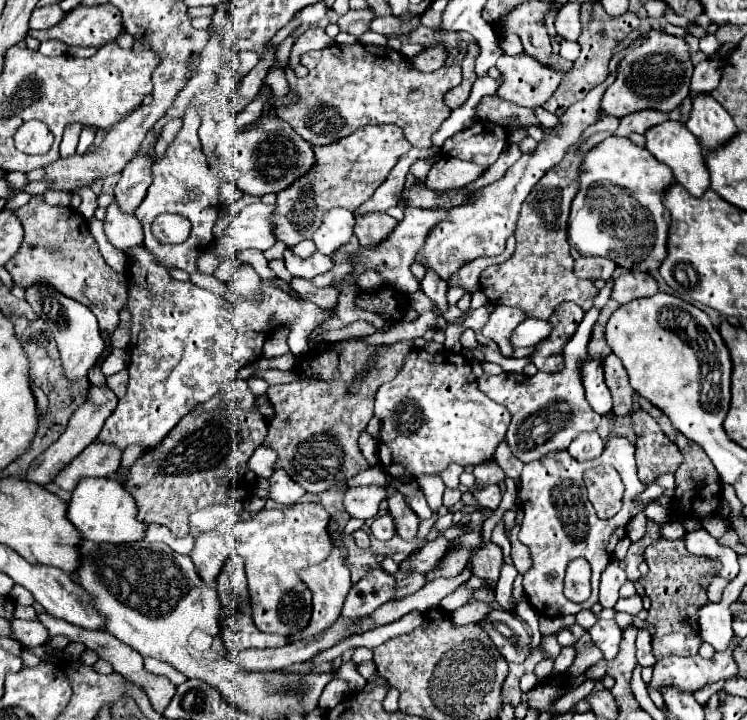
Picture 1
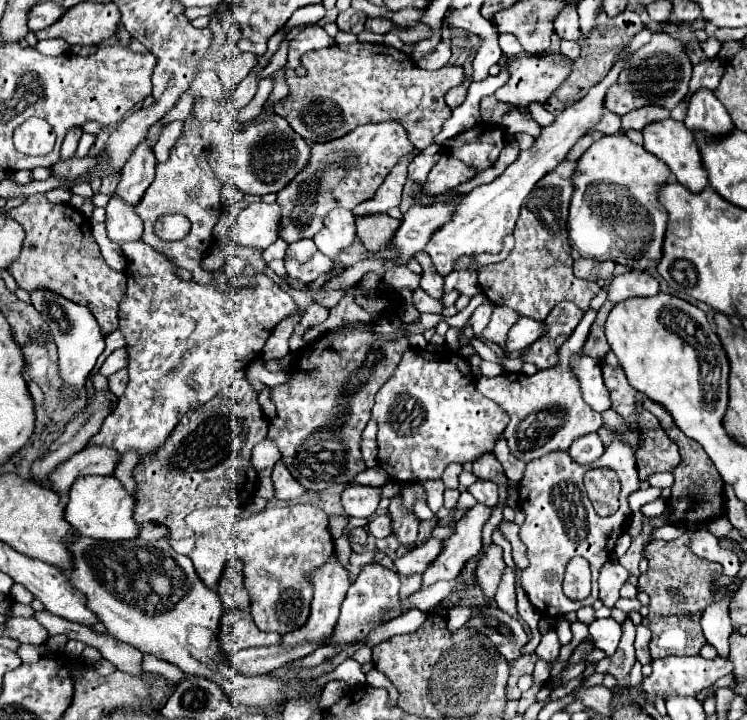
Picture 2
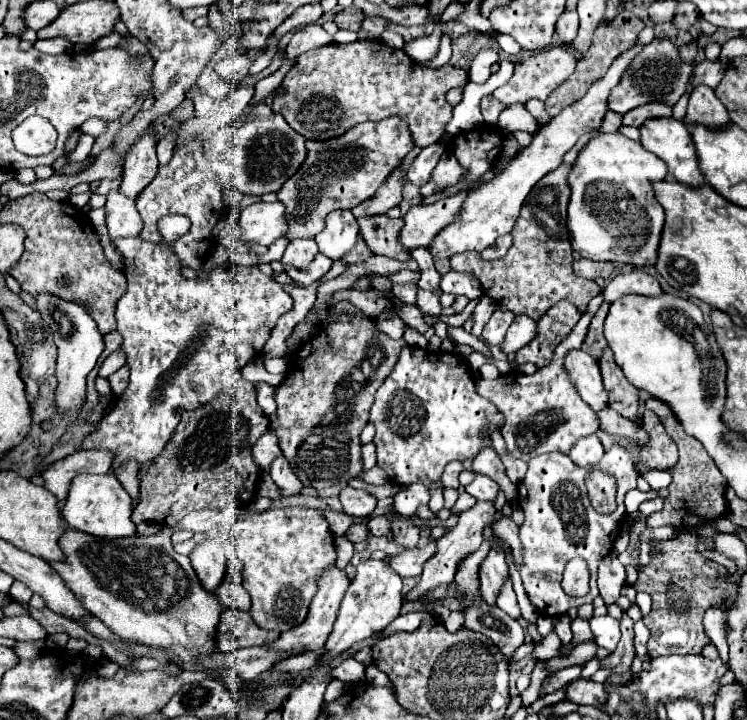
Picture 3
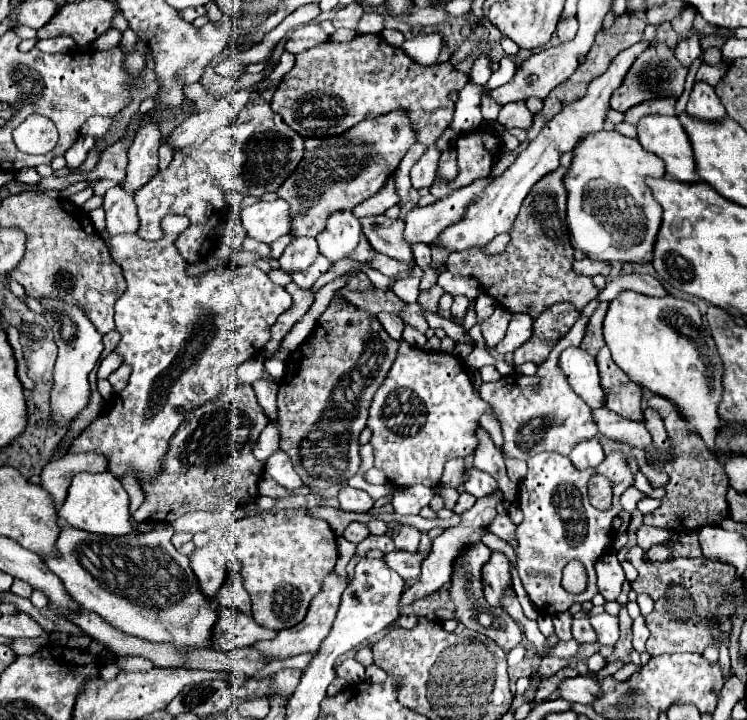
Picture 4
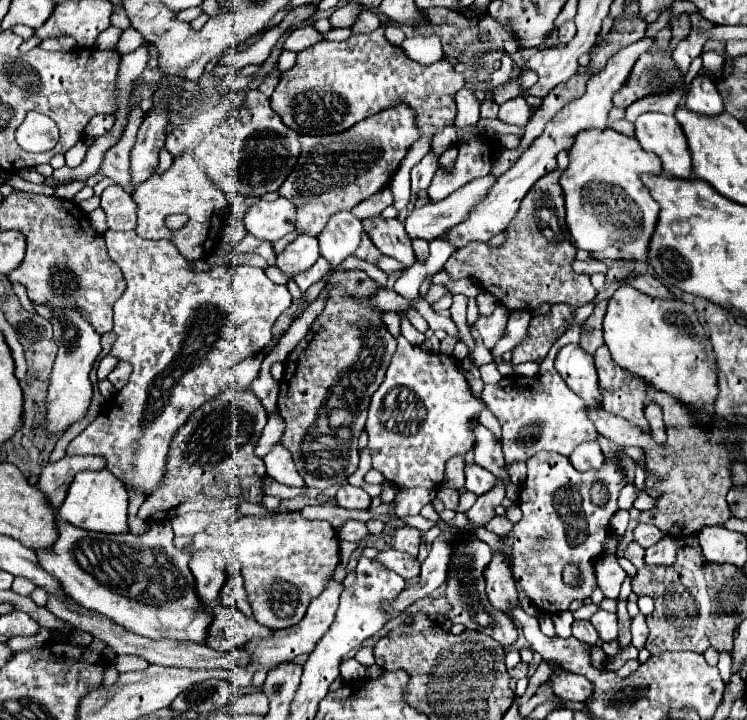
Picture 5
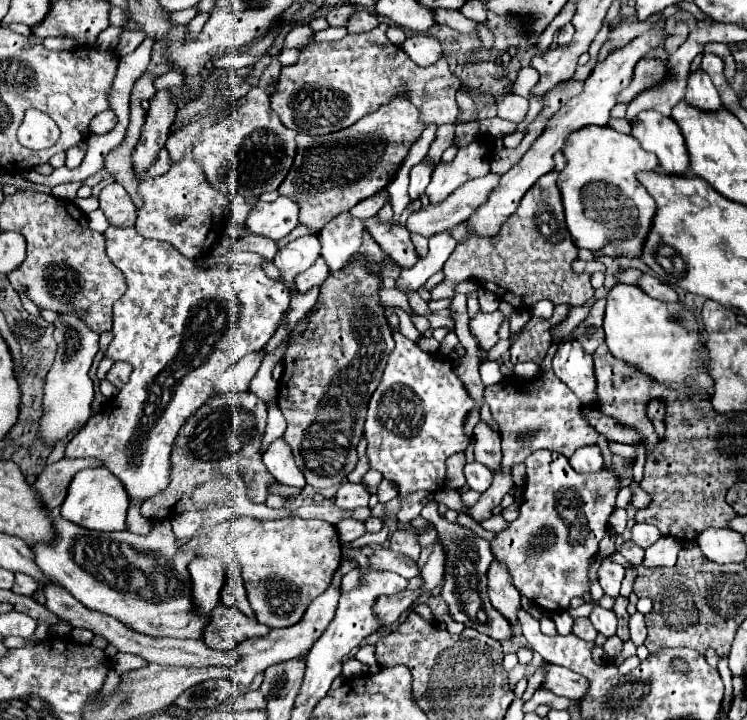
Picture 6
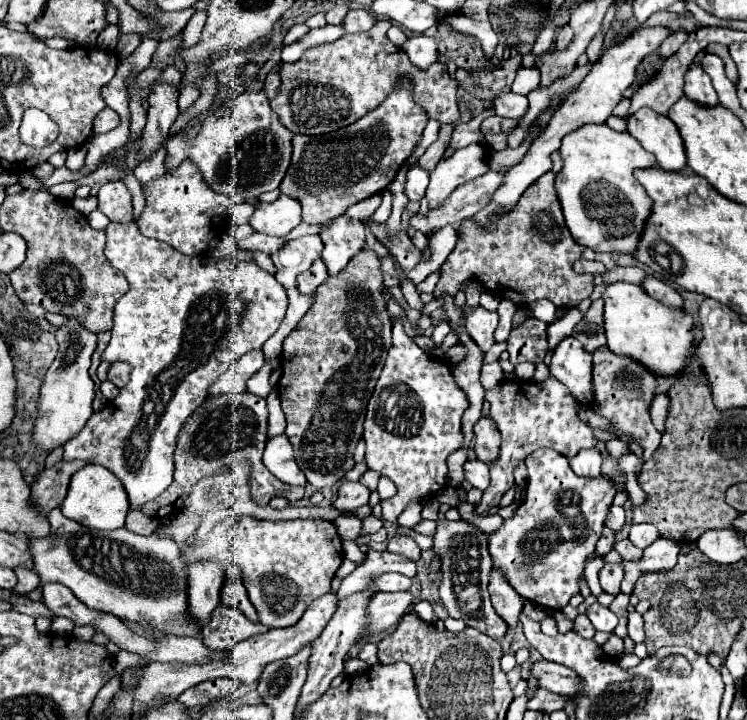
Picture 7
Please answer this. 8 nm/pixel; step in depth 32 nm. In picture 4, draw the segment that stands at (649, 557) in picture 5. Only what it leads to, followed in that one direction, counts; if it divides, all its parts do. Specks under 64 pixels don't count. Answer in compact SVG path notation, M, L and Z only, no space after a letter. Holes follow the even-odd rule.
M654 544L648 550L650 560L668 560L670 558L670 548L666 548L666 544Z

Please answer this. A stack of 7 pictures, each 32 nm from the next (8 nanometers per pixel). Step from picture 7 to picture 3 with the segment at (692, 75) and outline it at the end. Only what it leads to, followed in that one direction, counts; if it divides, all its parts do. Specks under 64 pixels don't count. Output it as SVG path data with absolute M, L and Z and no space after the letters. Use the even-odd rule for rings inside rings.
M698 86L690 94L688 114L686 114L684 122L688 126L700 124L700 126L706 126L710 130L720 130L720 128L730 124L730 118L728 118L726 108L716 98L714 90L708 86Z

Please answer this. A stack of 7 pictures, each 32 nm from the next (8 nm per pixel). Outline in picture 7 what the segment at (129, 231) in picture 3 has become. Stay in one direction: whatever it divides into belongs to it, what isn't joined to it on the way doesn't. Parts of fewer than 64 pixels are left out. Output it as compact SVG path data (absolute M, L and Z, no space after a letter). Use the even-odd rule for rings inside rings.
M112 180L100 188L98 208L110 218L110 222L120 222L120 224L134 222L132 196L120 180Z

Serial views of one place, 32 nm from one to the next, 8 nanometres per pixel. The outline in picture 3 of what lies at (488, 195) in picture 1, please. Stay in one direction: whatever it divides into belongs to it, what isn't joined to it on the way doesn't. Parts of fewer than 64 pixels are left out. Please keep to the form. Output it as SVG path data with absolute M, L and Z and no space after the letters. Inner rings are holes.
M634 46L626 52L622 52L612 62L606 76L600 78L598 82L594 82L582 100L566 106L558 116L554 116L554 120L550 124L542 126L540 132L534 136L532 144L528 148L520 150L518 156L492 182L482 184L480 188L476 188L468 194L468 198L464 200L456 220L452 224L448 224L446 228L442 228L442 232L438 232L434 236L434 240L428 244L428 252L432 254L436 270L440 274L446 274L450 270L450 258L452 256L462 254L462 252L482 252L486 248L494 248L496 240L500 236L512 232L514 222L520 214L522 202L526 200L526 196L530 194L534 184L542 176L546 176L548 172L552 172L554 168L558 168L562 164L562 156L578 142L578 138L582 134L598 130L598 126L602 124L602 118L608 110L606 100L608 100L610 88L614 88L614 84L618 84L620 74L630 66L630 60L638 54L638 48L642 48L642 46Z

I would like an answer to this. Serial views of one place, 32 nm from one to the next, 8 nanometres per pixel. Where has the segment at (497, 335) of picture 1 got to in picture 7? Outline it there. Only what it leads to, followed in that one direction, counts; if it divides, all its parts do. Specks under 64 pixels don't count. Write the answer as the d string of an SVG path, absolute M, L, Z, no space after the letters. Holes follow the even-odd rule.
M482 306L476 310L466 308L466 328L472 340L480 346L482 352L488 352L494 344L494 330L498 326L498 312L488 312Z

